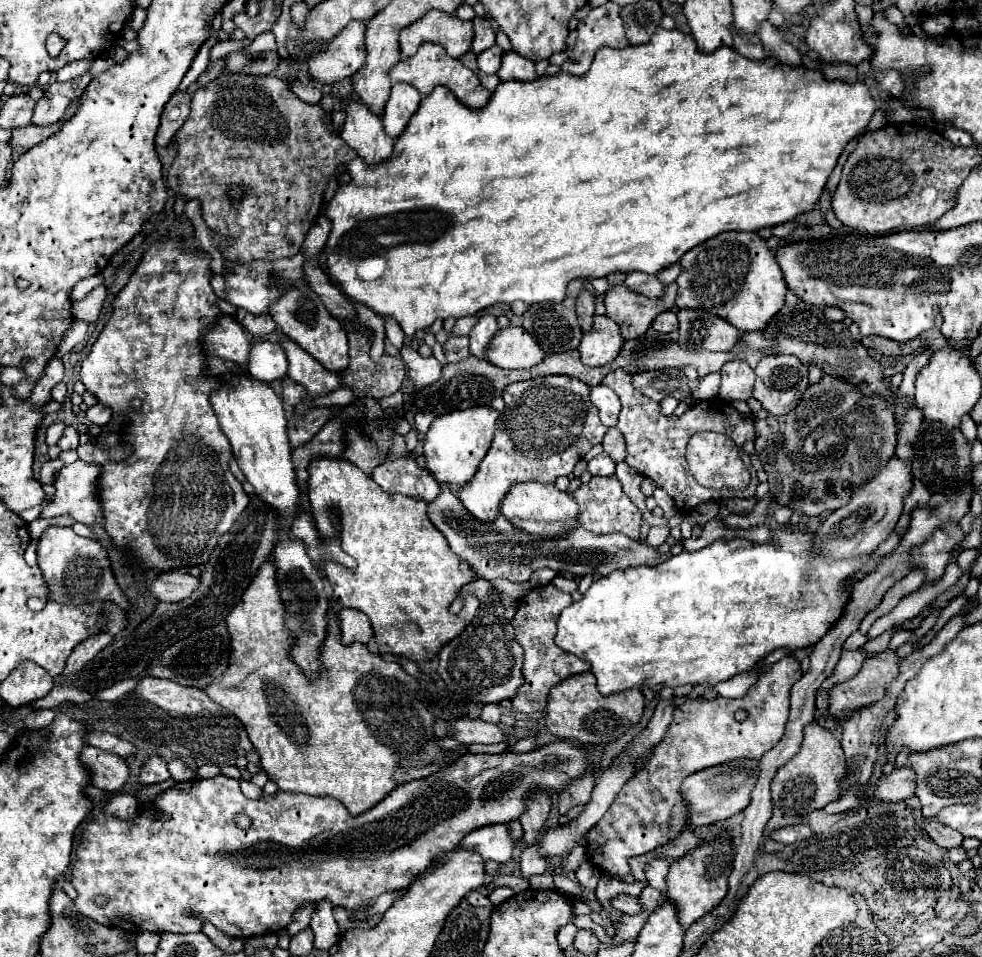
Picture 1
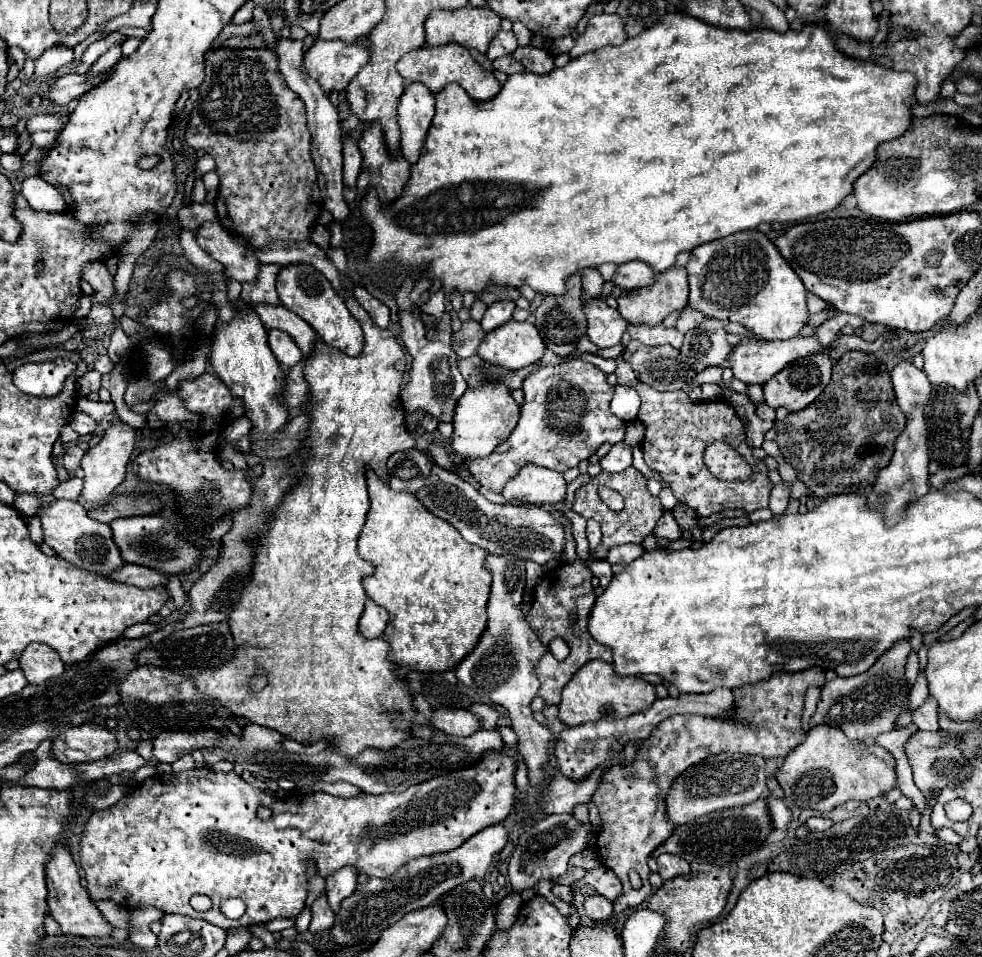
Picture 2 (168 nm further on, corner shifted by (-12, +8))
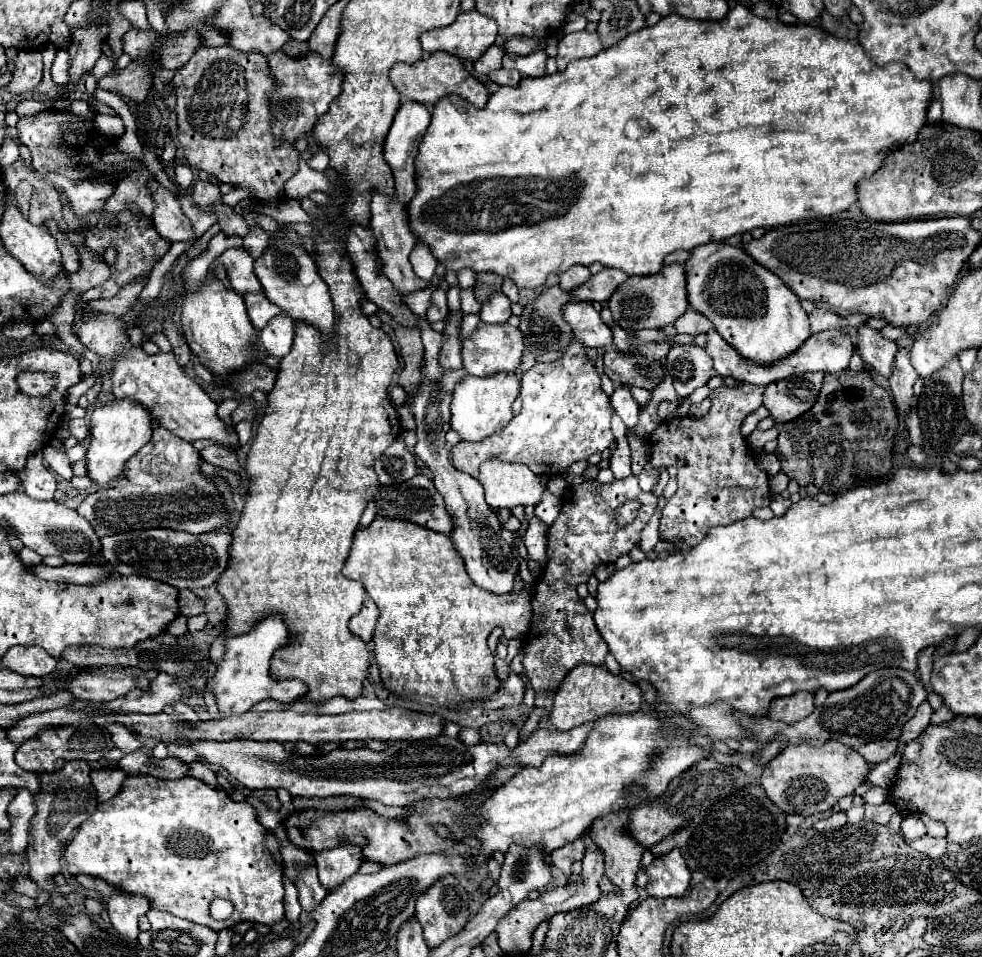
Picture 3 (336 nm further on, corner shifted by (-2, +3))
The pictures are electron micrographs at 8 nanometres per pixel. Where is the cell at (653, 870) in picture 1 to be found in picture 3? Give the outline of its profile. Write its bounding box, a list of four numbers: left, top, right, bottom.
[645,849,691,897]

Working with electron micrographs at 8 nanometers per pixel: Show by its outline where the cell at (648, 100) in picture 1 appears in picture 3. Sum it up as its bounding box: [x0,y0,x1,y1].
[409,3,933,287]

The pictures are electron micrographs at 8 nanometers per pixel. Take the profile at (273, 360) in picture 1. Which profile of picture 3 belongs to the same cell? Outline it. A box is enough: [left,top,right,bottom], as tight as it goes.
[259,313,295,357]

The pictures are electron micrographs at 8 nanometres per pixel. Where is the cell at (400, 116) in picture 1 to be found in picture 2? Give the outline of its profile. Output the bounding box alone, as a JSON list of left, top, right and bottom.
[397,82,435,164]

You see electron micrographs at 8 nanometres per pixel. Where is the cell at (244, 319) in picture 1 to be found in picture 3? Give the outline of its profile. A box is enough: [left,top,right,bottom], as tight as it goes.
[219,247,261,295]

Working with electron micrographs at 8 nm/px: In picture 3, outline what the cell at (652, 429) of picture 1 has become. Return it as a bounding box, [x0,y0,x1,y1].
[649,383,771,547]

